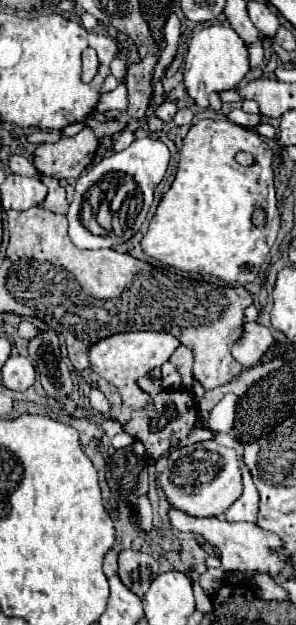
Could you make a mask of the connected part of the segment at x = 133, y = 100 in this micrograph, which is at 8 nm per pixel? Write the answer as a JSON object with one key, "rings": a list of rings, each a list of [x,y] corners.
{"rings":[[[145,56],[143,66],[131,66],[127,70],[127,94],[129,94],[129,106],[127,114],[135,120],[141,120],[139,116],[147,116],[147,108],[153,96],[153,70],[159,62],[157,56]]]}

